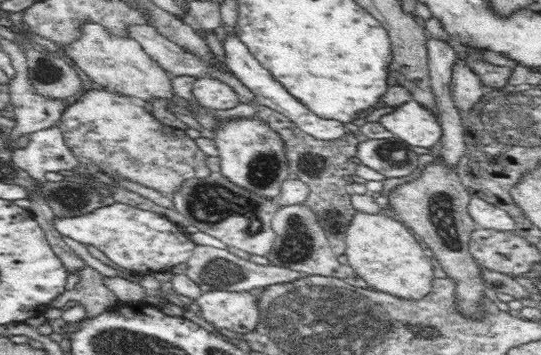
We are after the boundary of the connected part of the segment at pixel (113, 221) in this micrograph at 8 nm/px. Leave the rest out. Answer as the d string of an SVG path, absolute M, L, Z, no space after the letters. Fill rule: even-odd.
M118 202L99 207L85 216L55 217L54 227L62 237L69 236L77 242L95 246L117 266L133 274L172 270L179 264L187 263L196 247L184 229L167 217Z

